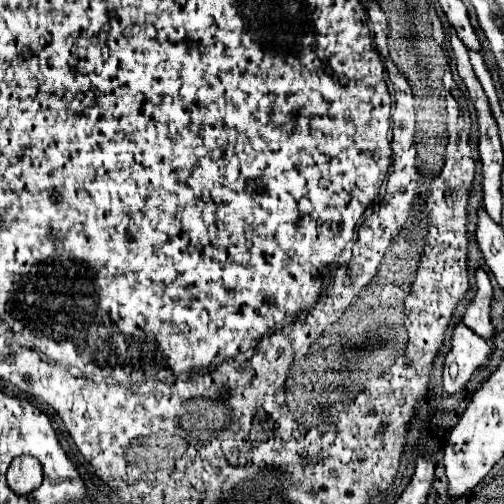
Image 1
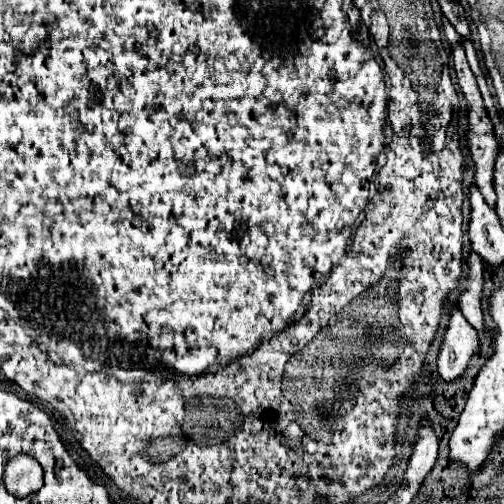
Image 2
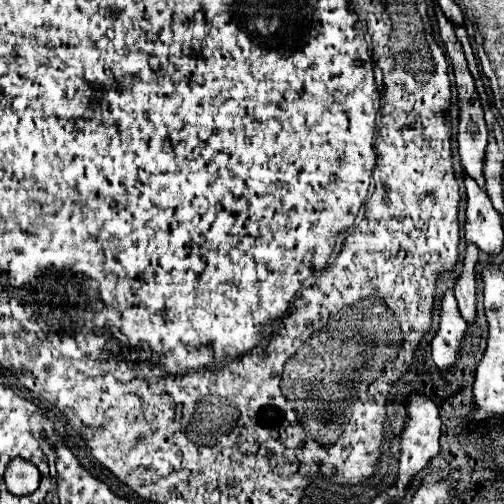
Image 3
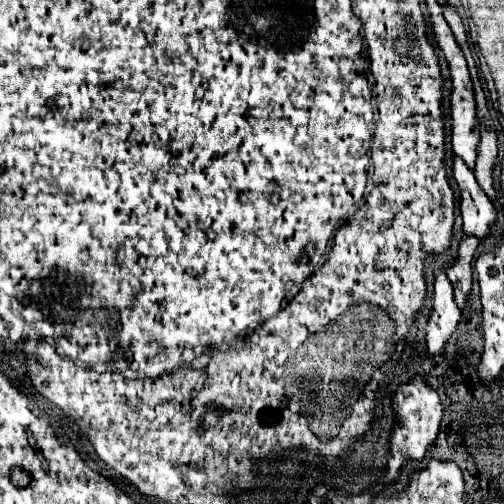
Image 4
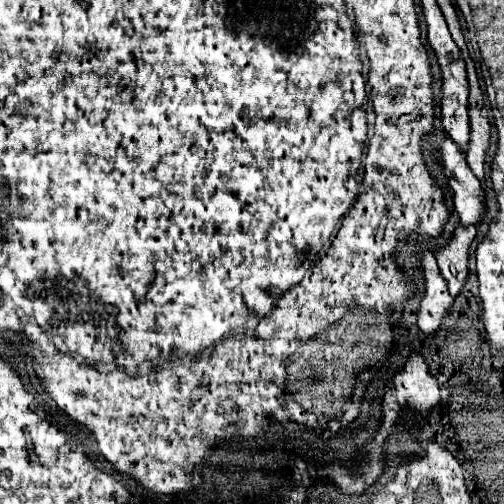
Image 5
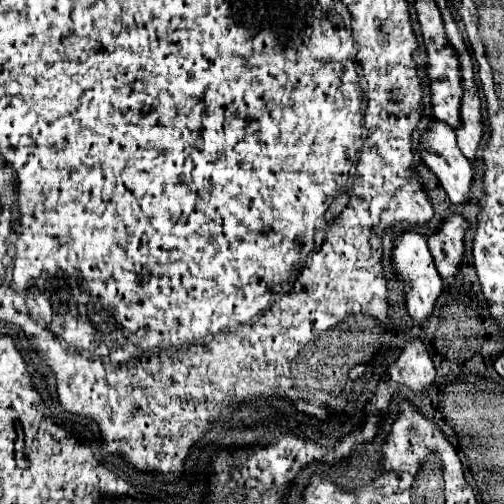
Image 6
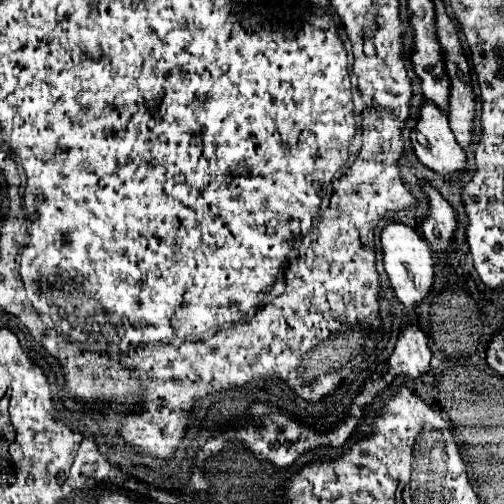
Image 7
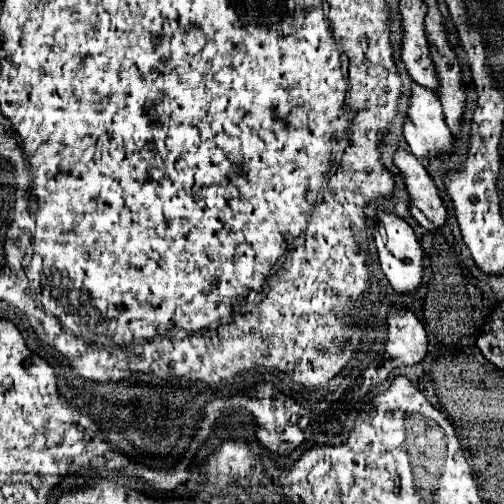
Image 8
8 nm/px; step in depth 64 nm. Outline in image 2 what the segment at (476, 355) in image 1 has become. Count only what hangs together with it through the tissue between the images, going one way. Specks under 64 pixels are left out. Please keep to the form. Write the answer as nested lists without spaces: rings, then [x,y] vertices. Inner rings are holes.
[[[452,306],[450,322],[448,322],[448,328],[444,332],[442,344],[438,348],[438,372],[440,372],[440,376],[444,380],[456,380],[458,376],[462,376],[476,350],[478,350],[478,332],[464,320],[464,316],[458,312],[458,308]]]

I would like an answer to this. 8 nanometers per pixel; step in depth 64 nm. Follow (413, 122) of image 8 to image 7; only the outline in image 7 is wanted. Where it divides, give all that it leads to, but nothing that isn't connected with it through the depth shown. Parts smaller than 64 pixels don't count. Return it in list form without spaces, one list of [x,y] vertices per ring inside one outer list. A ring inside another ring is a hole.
[[[428,98],[422,100],[420,116],[416,120],[416,126],[410,132],[410,142],[412,142],[412,150],[418,156],[418,160],[424,166],[434,168],[436,172],[440,172],[446,178],[458,178],[458,172],[466,168],[466,154],[460,148],[460,144],[456,142],[456,138],[452,136],[452,130],[448,128],[446,114]]]

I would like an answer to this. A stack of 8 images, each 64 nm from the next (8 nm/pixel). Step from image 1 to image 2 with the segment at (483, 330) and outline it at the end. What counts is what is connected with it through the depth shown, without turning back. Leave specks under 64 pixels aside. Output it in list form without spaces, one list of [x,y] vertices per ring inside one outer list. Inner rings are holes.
[[[472,252],[466,260],[468,264],[468,274],[466,274],[466,290],[458,298],[458,306],[462,316],[474,326],[476,330],[482,330],[482,272],[484,272],[484,260]]]

